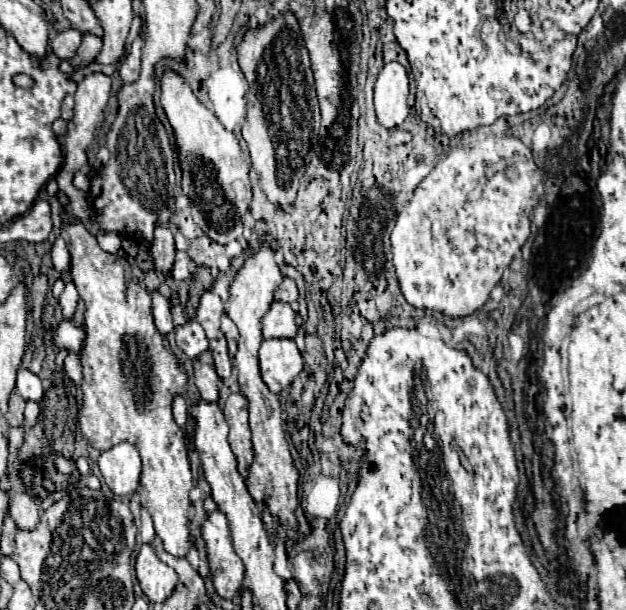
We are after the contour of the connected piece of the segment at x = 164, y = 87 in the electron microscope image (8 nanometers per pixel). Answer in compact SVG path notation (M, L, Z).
M171 70L165 72L161 80L161 106L175 130L183 170L183 192L191 200L195 224L219 244L239 240L253 196L249 162L241 152L239 140L233 132L227 132L217 116L197 100L185 78Z

